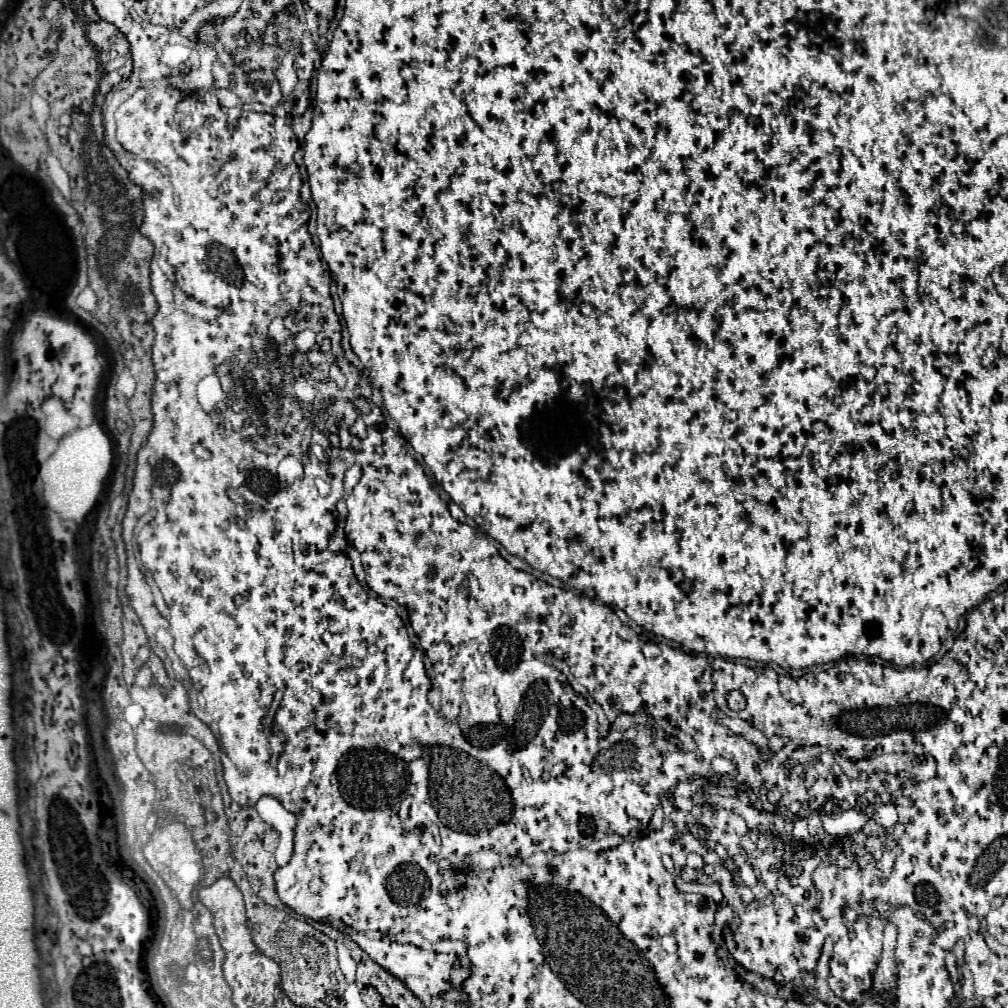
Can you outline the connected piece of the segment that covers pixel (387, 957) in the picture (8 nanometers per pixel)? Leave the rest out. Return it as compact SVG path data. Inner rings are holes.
M382 938L378 940L378 966L398 978L412 994L422 1000L424 1006L430 1006L432 994L442 994L448 988L446 978L450 976L450 970L458 966L458 958L454 954L434 954L412 944L398 944L388 938Z

